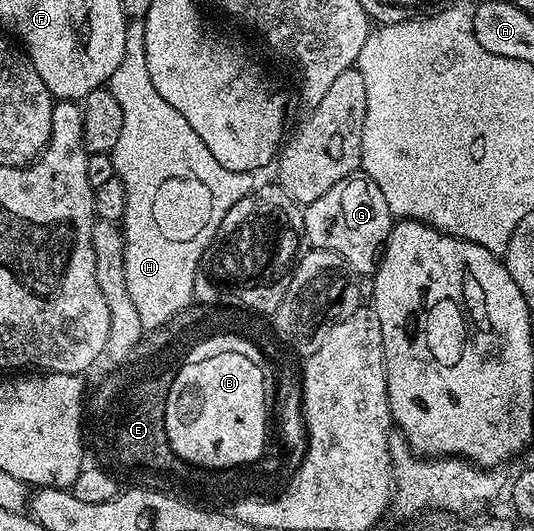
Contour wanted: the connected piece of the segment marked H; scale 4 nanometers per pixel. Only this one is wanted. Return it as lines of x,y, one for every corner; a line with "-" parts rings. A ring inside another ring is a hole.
129,23
126,54
122,54
122,62
118,62
118,70
114,70
106,86
114,98
118,98
118,106
122,106
122,135
110,155
116,179
126,186
126,214
122,221
126,288
130,290
130,298
138,309
138,318
142,318
142,326
148,330
160,324
165,317
178,314
193,301
192,271
197,256
212,244
230,206
252,191
254,176
250,172
226,170
226,166
222,166
222,162
206,150
206,142
190,130
190,122
186,122
186,118
182,118
182,114
178,114
178,110
174,110
174,106
170,106
170,102
154,90
150,70
146,70
143,23

